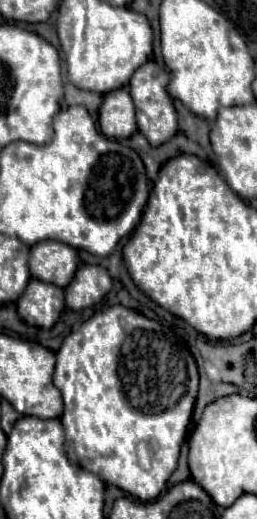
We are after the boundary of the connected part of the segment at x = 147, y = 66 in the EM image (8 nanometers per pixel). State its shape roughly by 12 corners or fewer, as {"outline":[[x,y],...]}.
{"outline":[[146,61],[130,79],[140,133],[152,147],[178,131],[170,73]]}

